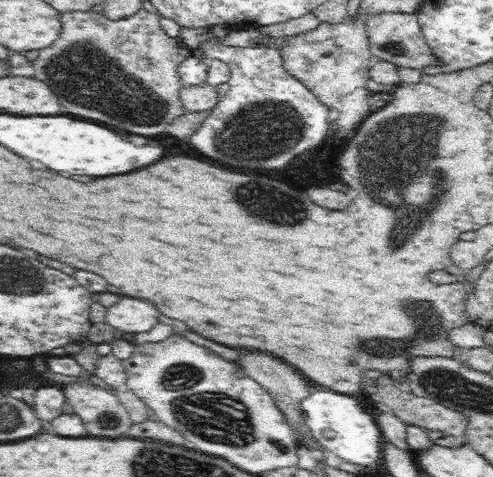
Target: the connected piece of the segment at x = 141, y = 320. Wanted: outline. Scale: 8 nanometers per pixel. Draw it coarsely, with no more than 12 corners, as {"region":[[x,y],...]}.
{"region":[[125,297],[105,311],[105,323],[123,334],[148,332],[157,311]]}

